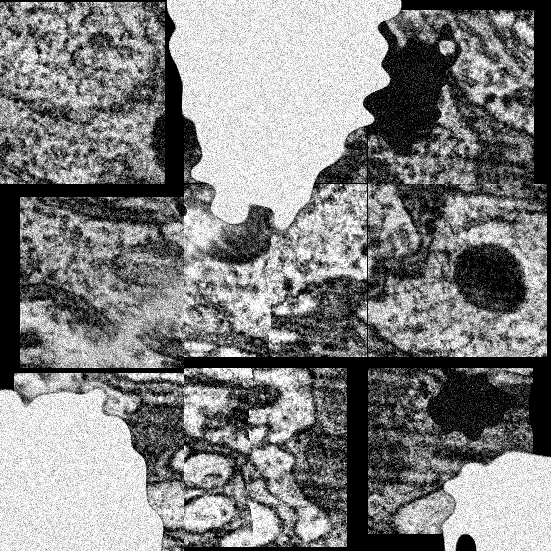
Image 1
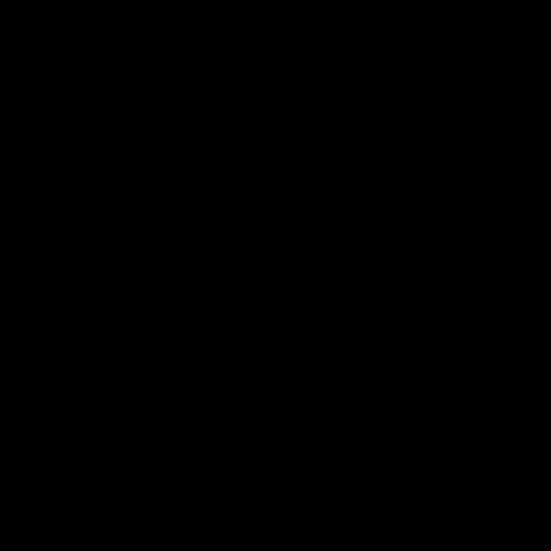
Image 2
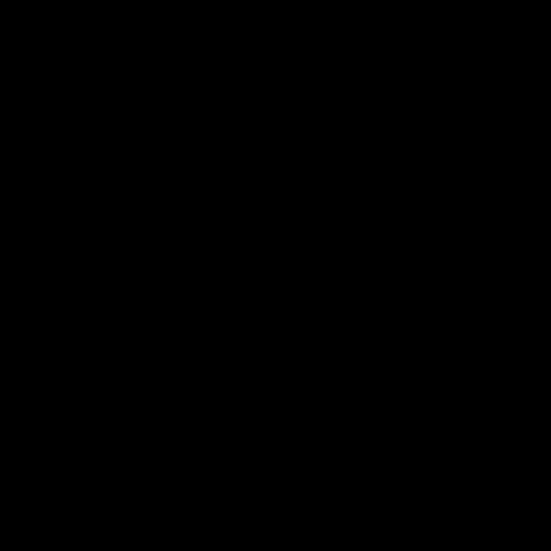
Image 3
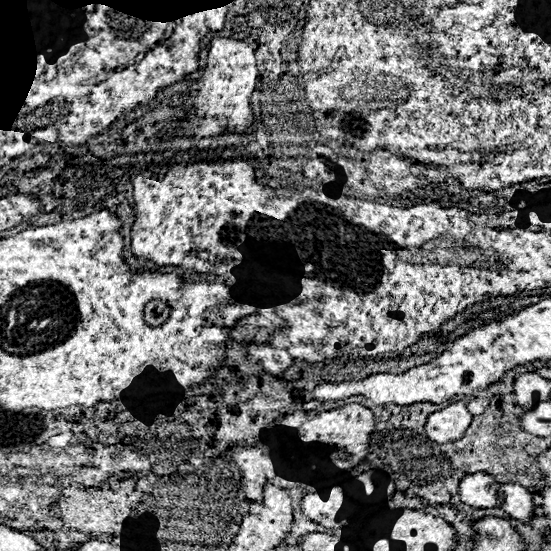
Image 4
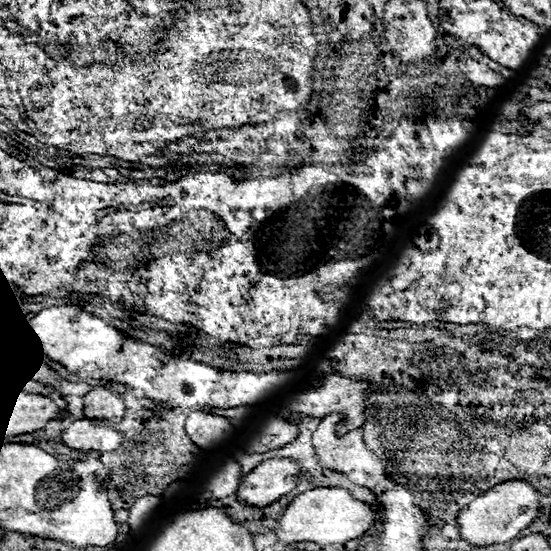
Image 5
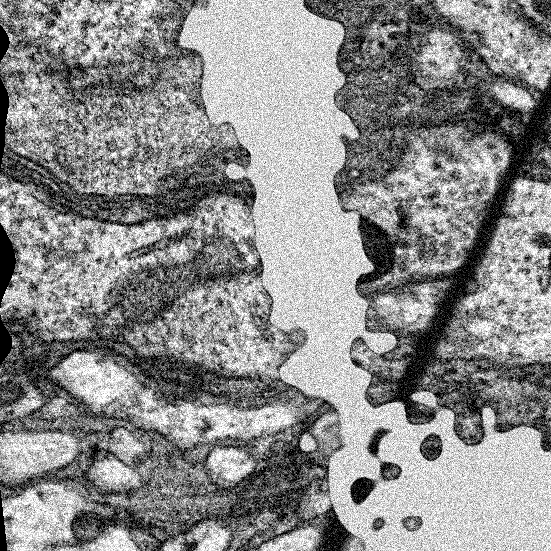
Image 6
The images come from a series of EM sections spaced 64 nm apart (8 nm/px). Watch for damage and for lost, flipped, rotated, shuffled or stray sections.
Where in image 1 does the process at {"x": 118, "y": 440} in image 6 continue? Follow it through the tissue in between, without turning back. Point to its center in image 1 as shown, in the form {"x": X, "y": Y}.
{"x": 29, "y": 383}

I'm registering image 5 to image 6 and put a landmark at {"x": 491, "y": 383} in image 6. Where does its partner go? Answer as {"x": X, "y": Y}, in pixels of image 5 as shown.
{"x": 466, "y": 354}

